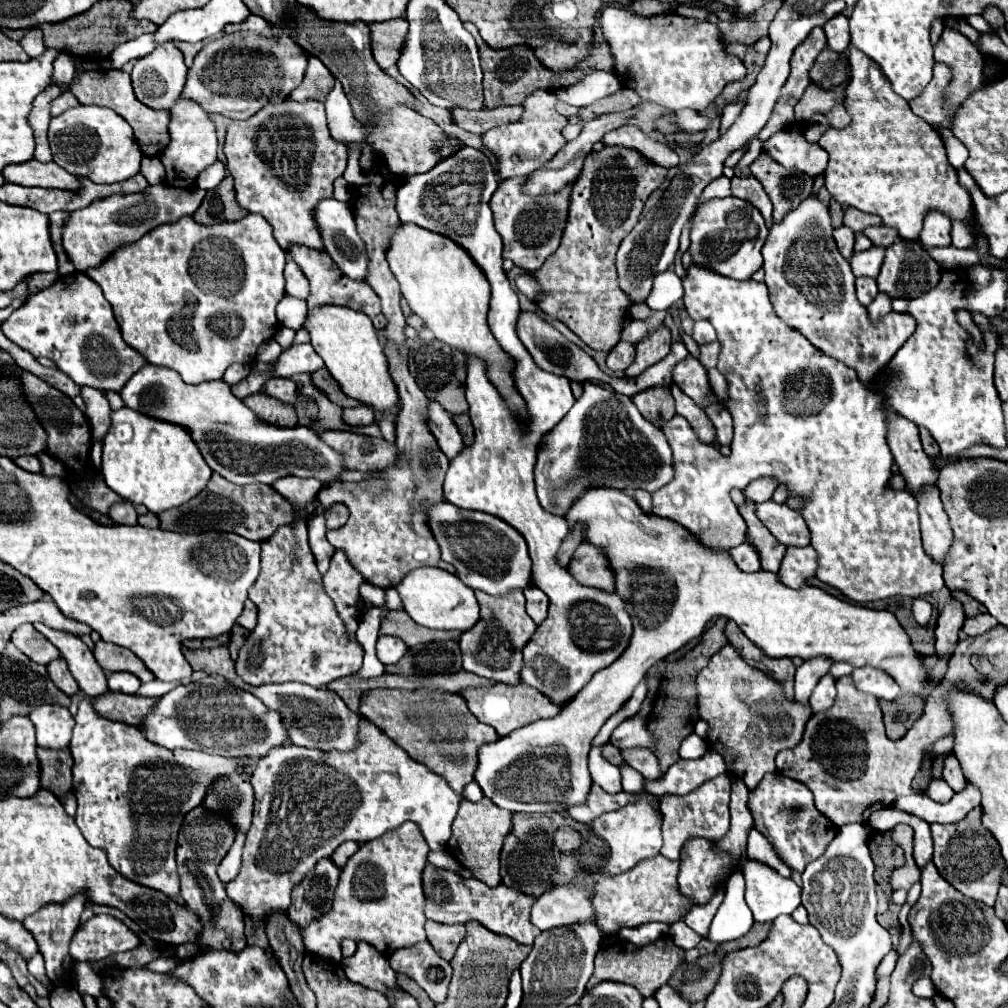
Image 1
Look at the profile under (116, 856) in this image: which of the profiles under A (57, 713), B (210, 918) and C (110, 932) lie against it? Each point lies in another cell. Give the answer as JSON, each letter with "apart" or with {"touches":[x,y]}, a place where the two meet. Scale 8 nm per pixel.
{"A":{"touches":[72,731]},"B":{"touches":[176,847]},"C":"apart"}

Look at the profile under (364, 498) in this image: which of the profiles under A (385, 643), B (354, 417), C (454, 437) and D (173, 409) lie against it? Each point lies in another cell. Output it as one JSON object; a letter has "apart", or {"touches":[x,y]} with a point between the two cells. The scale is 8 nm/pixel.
{"A":"apart","B":"apart","C":{"touches":[433,434]},"D":{"touches":[331,482]}}

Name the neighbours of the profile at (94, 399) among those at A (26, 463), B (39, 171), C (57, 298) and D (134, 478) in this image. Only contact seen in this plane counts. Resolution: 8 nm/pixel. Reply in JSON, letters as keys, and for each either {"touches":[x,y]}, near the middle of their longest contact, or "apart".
{"A":"apart","B":"apart","C":{"touches":[93,387]},"D":{"touches":[109,425]}}

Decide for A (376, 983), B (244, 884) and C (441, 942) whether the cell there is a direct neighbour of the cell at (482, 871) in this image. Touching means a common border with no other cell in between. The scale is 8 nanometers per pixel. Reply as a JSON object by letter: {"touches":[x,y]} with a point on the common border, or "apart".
{"A":"apart","B":{"touches":[455,816]},"C":"apart"}

